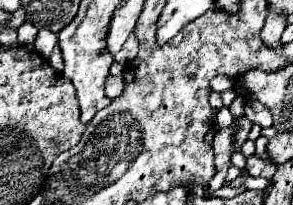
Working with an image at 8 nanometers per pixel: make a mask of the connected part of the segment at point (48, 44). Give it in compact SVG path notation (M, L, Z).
M41 28L39 34L37 34L37 40L35 40L35 50L37 50L43 58L49 58L55 46L57 46L57 34L53 34L53 32L47 30L47 28Z

